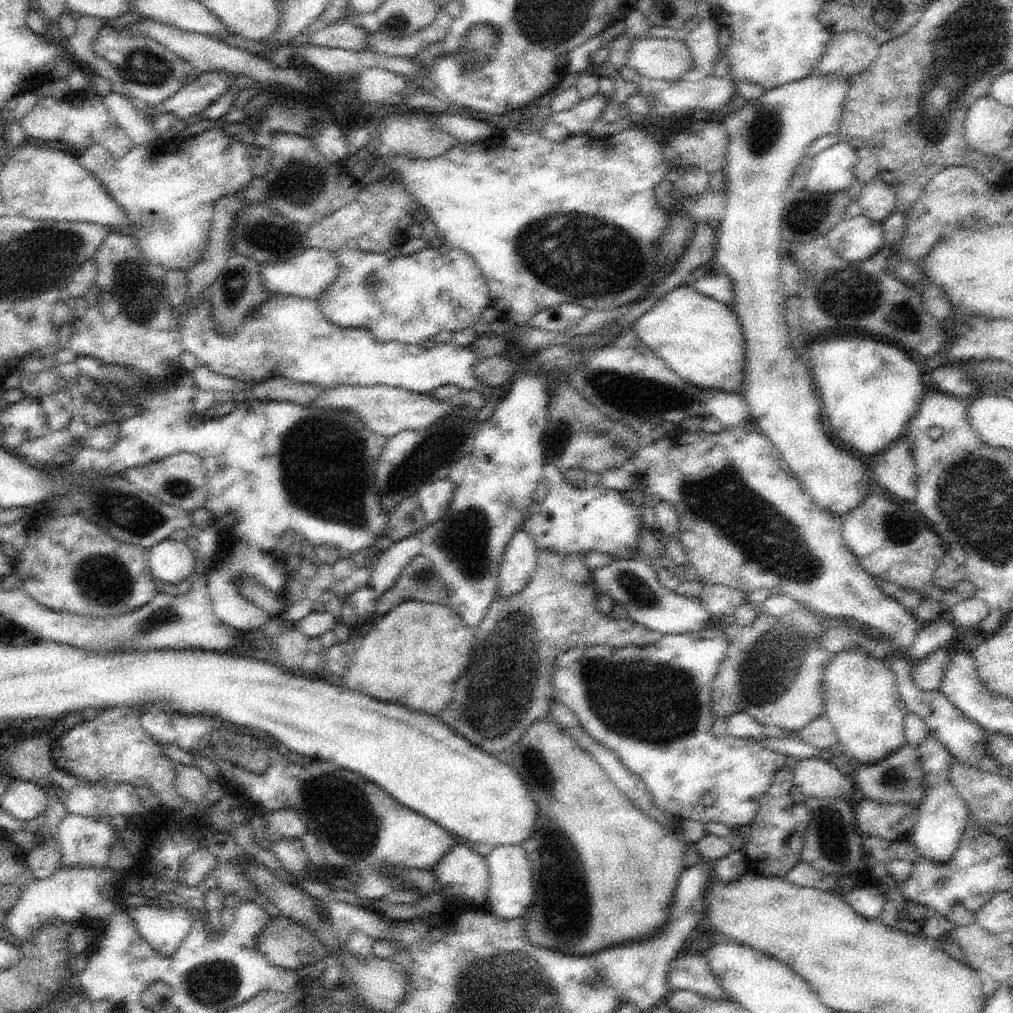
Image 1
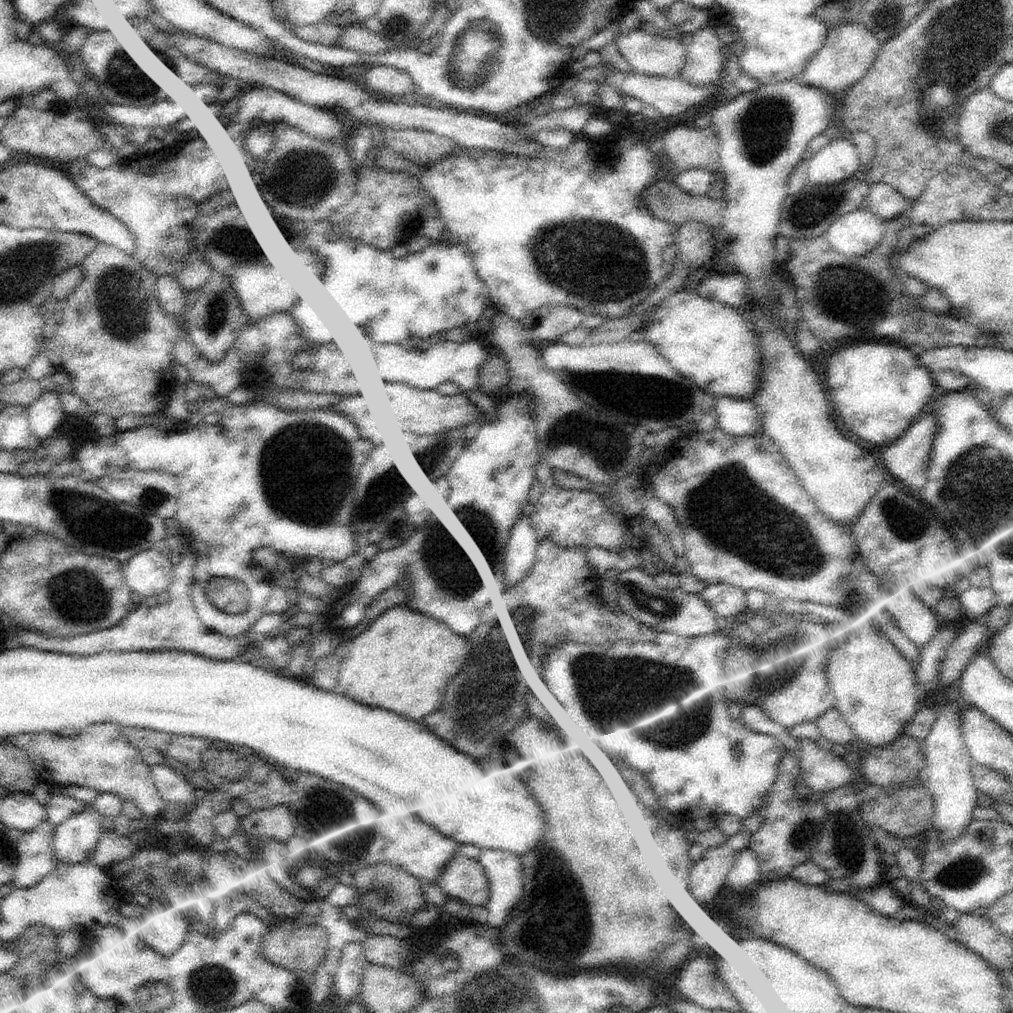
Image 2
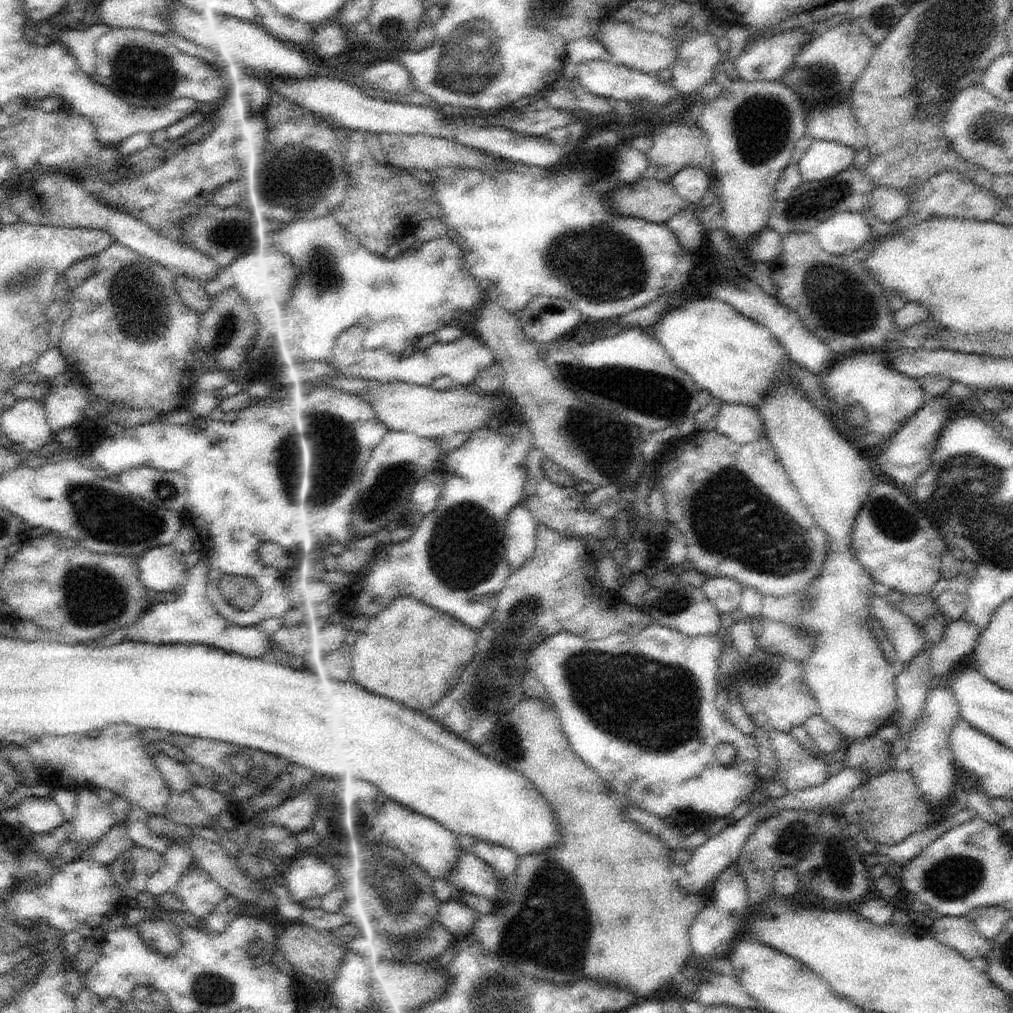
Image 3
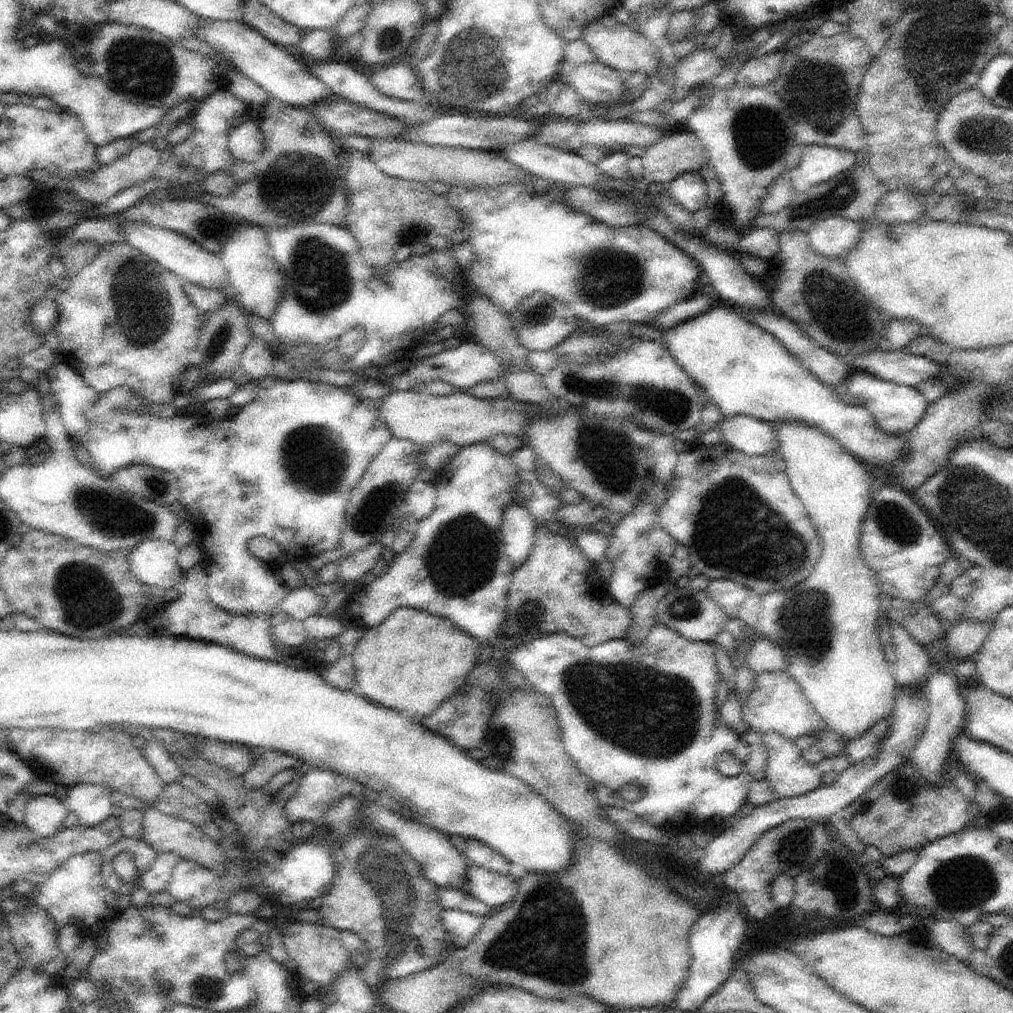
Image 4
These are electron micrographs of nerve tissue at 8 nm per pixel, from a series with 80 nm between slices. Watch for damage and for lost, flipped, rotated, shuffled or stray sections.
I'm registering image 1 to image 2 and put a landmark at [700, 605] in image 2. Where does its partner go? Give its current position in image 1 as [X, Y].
[700, 606]

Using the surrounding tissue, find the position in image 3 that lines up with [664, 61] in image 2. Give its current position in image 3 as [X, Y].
[661, 58]

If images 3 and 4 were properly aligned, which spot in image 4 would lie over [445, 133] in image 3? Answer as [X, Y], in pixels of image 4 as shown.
[446, 138]

